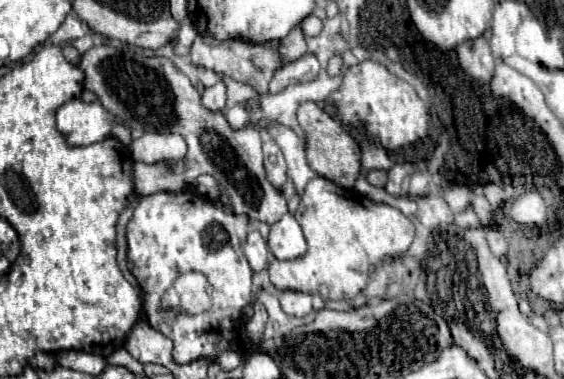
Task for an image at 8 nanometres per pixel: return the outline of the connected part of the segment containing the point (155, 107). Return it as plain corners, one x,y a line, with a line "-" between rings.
99,45
81,57
79,67
85,73
85,87
93,91
101,105
117,117
113,137
117,137
121,143
129,143
131,129
143,125
145,131
153,133
179,133
189,147
185,161
175,165
171,171
167,171
165,165
135,165
133,185
139,195
151,195
155,191
179,191
193,183
199,175
209,173
219,179
227,191
235,213
257,217
267,225
277,223
287,213
285,197
265,177
259,129
251,123
247,123
243,129
233,129
223,111
203,107
201,93
173,65
173,61
121,51
121,47
113,45

